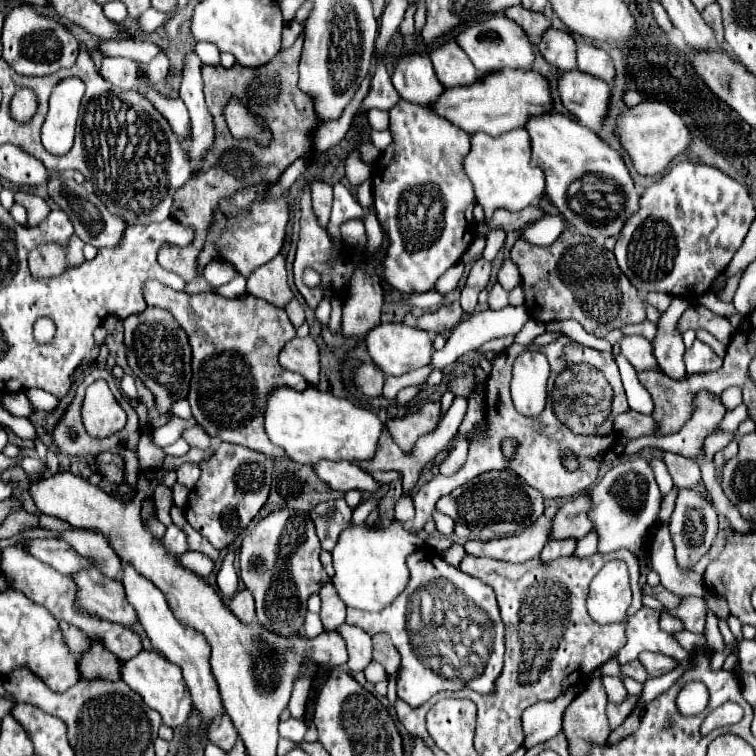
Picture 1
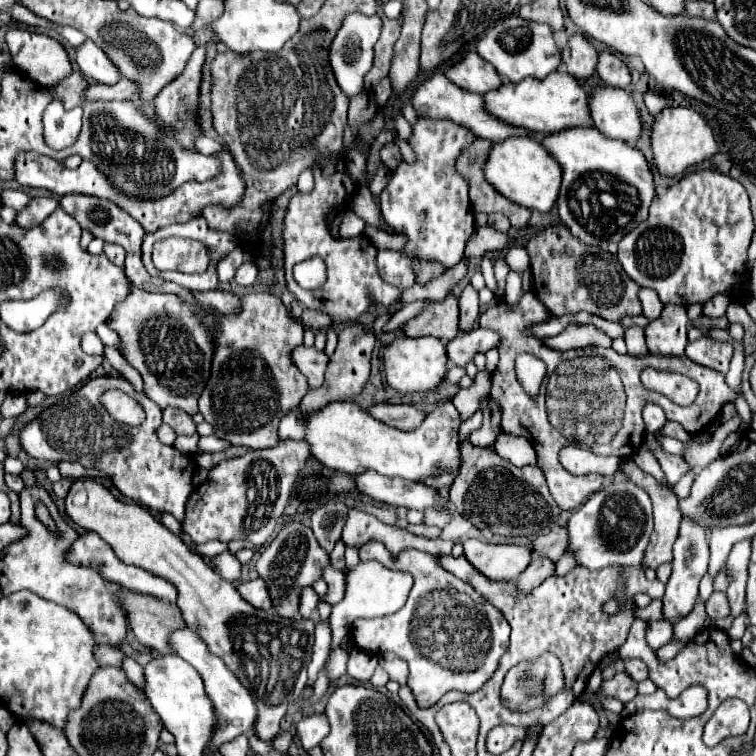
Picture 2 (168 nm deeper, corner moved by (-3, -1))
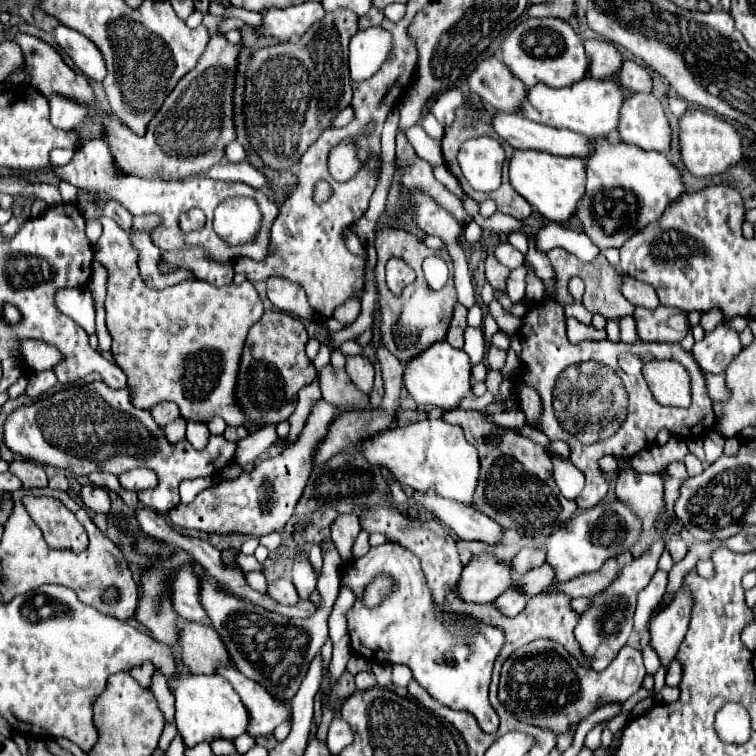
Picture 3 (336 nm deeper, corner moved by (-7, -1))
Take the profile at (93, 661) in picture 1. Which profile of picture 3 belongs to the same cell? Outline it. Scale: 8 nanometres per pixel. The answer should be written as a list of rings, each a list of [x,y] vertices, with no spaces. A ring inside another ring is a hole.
[[[159,673],[153,675],[153,685],[151,685],[151,691],[159,703],[159,709],[163,711],[163,717],[167,723],[173,723],[173,715],[175,715],[175,697],[173,693],[169,691],[169,685],[167,681],[163,681],[163,677],[159,677]]]

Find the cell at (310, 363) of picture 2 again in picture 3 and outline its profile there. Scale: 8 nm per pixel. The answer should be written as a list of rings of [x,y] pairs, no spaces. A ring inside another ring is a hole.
[[[325,365],[319,373],[319,383],[321,383],[321,393],[323,399],[331,405],[335,405],[341,411],[349,411],[349,409],[369,409],[369,395],[363,395],[353,381],[349,379],[349,375],[341,369],[333,369],[331,365]]]

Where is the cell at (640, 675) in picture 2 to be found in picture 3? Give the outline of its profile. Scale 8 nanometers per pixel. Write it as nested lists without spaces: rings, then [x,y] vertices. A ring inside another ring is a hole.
[[[537,639],[515,649],[501,669],[499,701],[521,723],[549,729],[555,735],[577,727],[587,715],[609,703],[623,703],[641,689],[645,677],[641,651],[625,645],[615,661],[601,673],[585,669],[565,651],[563,645],[551,639]]]

